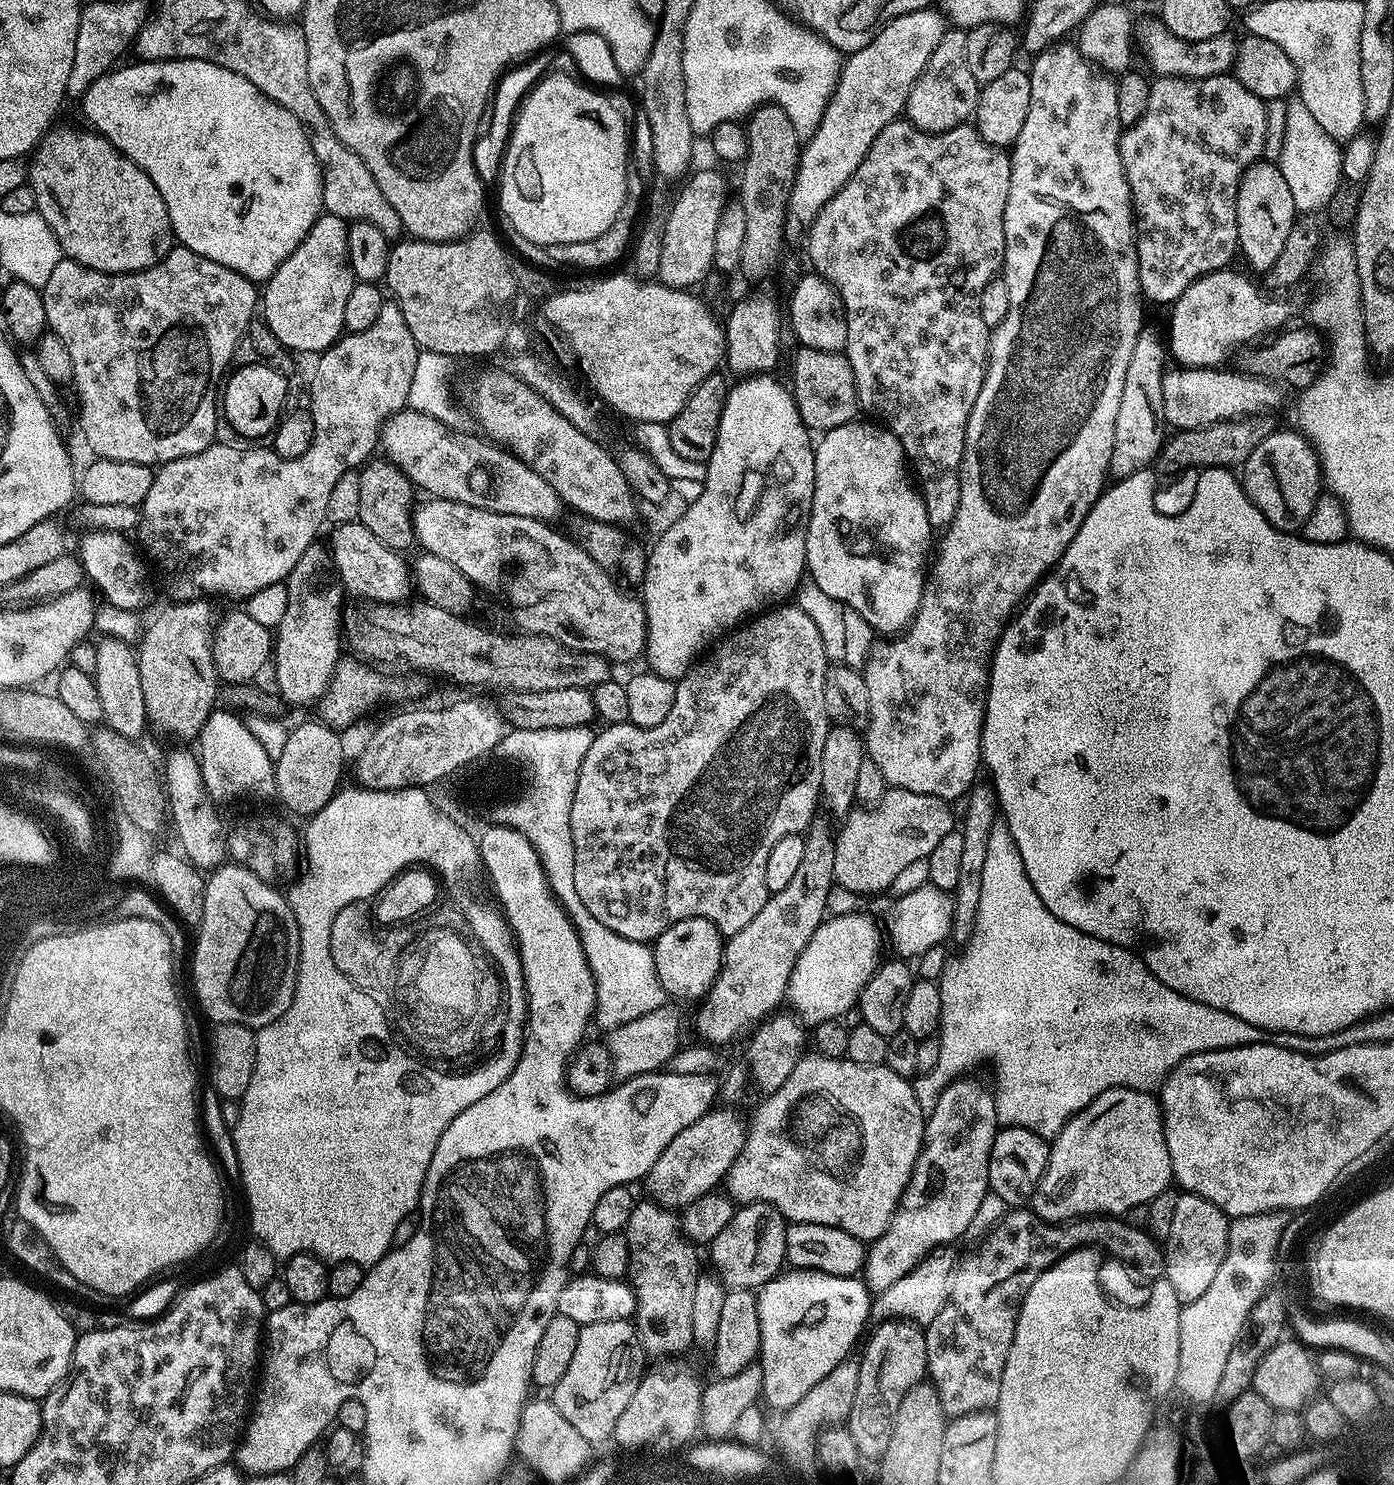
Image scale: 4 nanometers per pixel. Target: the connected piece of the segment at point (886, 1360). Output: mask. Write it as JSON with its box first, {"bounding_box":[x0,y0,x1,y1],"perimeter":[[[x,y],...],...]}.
{"bounding_box":[846,1320,928,1458],"perimeter":[[[885,1320],[875,1325],[872,1337],[859,1357],[860,1373],[854,1406],[846,1427],[861,1457],[880,1458],[890,1443],[895,1414],[908,1391],[925,1379],[928,1370],[924,1328],[907,1320]]]}

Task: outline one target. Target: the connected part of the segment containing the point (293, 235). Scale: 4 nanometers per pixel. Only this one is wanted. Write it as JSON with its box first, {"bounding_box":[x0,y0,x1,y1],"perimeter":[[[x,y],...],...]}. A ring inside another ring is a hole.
{"bounding_box":[82,60,324,282],"perimeter":[[[145,60],[135,63],[129,68],[117,67],[108,71],[85,90],[82,97],[85,118],[92,120],[91,127],[105,136],[117,150],[125,152],[148,175],[150,182],[158,186],[158,194],[162,194],[162,202],[166,202],[166,210],[170,214],[172,235],[183,247],[194,250],[194,254],[202,254],[202,258],[210,258],[210,262],[218,262],[242,274],[248,280],[267,282],[276,273],[278,266],[282,266],[282,262],[294,254],[302,238],[306,238],[310,226],[314,226],[314,222],[321,216],[324,207],[320,163],[316,160],[304,127],[298,118],[294,118],[294,114],[290,114],[290,110],[266,98],[266,94],[262,94],[254,82],[209,60]]]}

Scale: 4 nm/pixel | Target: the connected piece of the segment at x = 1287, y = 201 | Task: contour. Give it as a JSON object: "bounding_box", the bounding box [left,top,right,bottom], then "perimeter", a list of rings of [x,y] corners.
{"bounding_box":[1236,158,1298,273],"perimeter":[[[1261,158],[1251,164],[1242,174],[1236,195],[1236,217],[1240,235],[1239,251],[1260,271],[1267,273],[1268,268],[1282,254],[1290,230],[1298,223],[1298,211],[1289,183],[1283,178],[1279,163]]]}

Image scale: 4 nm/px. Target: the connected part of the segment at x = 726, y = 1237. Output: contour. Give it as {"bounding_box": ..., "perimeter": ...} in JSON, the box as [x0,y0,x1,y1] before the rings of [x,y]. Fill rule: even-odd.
{"bounding_box":[710,1204,786,1290],"perimeter":[[[745,1204],[737,1207],[726,1230],[710,1245],[715,1275],[725,1289],[759,1290],[767,1280],[779,1276],[785,1267],[786,1240],[784,1215],[769,1204]]]}

